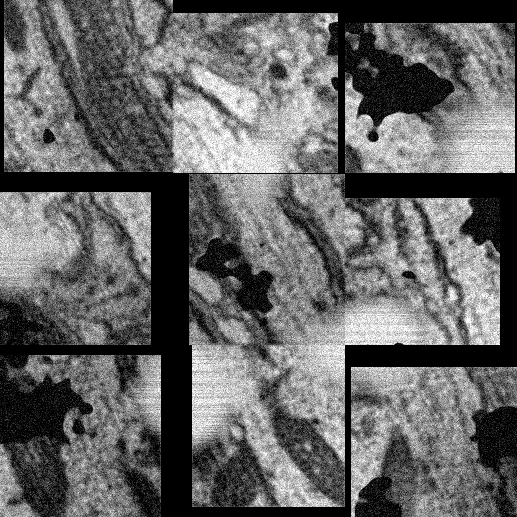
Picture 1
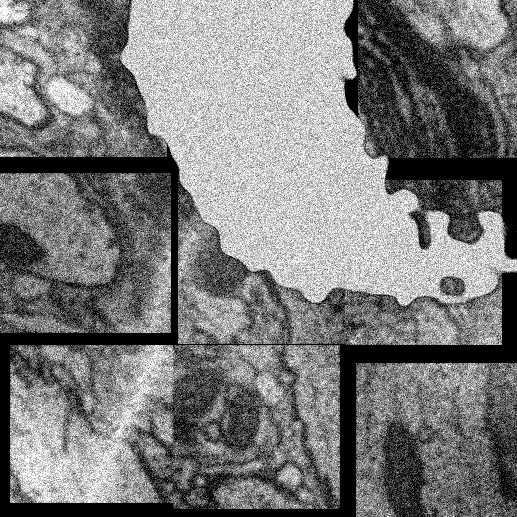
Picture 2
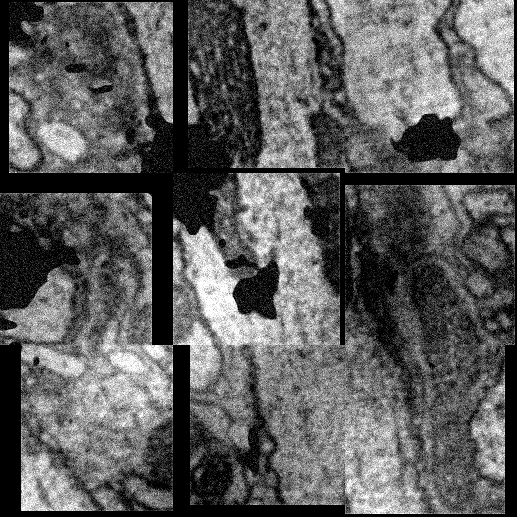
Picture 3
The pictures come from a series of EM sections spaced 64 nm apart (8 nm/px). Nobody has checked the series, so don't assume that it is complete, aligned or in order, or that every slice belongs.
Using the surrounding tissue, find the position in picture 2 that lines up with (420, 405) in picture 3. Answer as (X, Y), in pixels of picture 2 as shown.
(489, 370)

